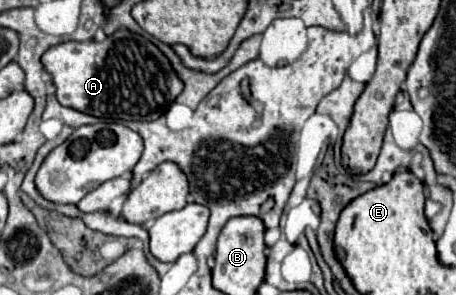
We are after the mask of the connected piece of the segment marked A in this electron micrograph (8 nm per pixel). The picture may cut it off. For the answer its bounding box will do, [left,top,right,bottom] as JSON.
[40,28,184,120]

